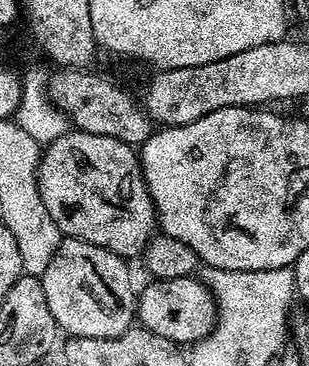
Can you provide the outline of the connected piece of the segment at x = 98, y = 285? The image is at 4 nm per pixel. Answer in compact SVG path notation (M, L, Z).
M76 237L60 240L59 249L53 259L49 259L49 267L45 267L41 278L47 306L56 326L73 337L120 337L125 330L132 328L137 321L137 293L131 290L131 273L127 265L124 258L105 247L97 247Z

